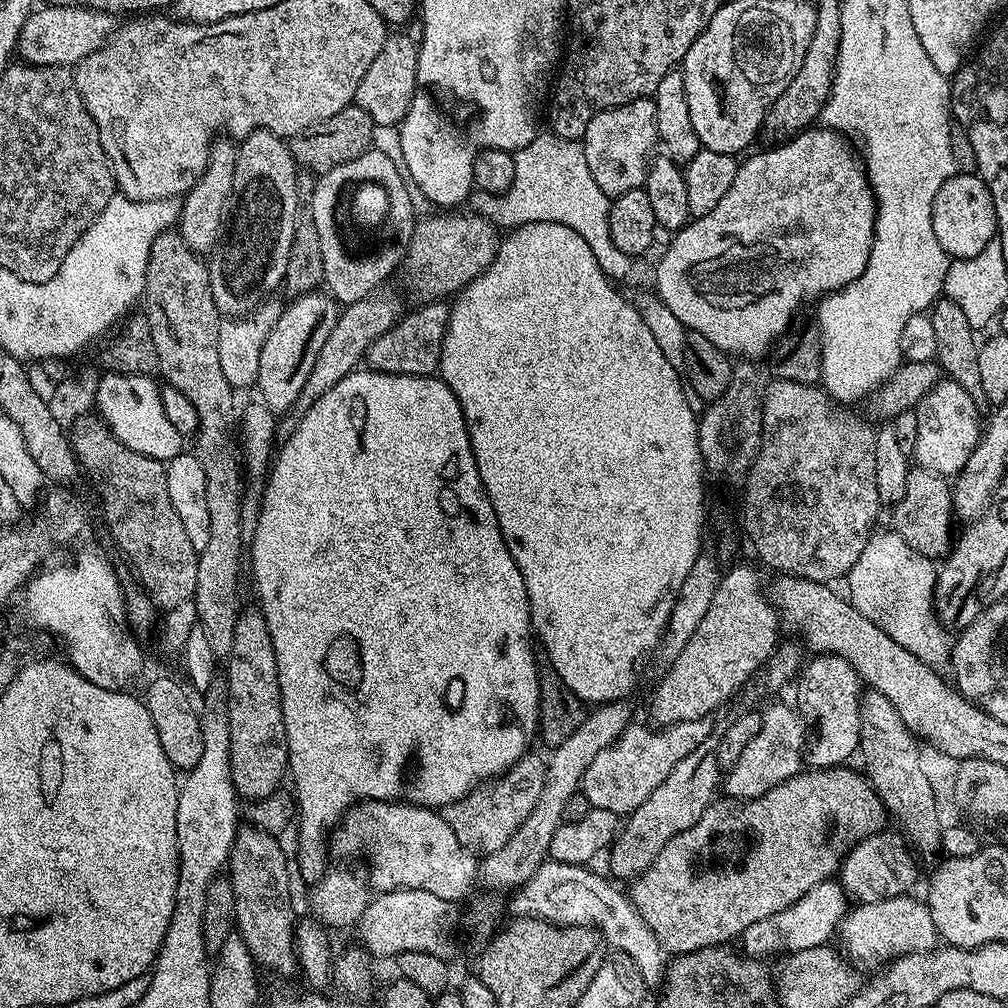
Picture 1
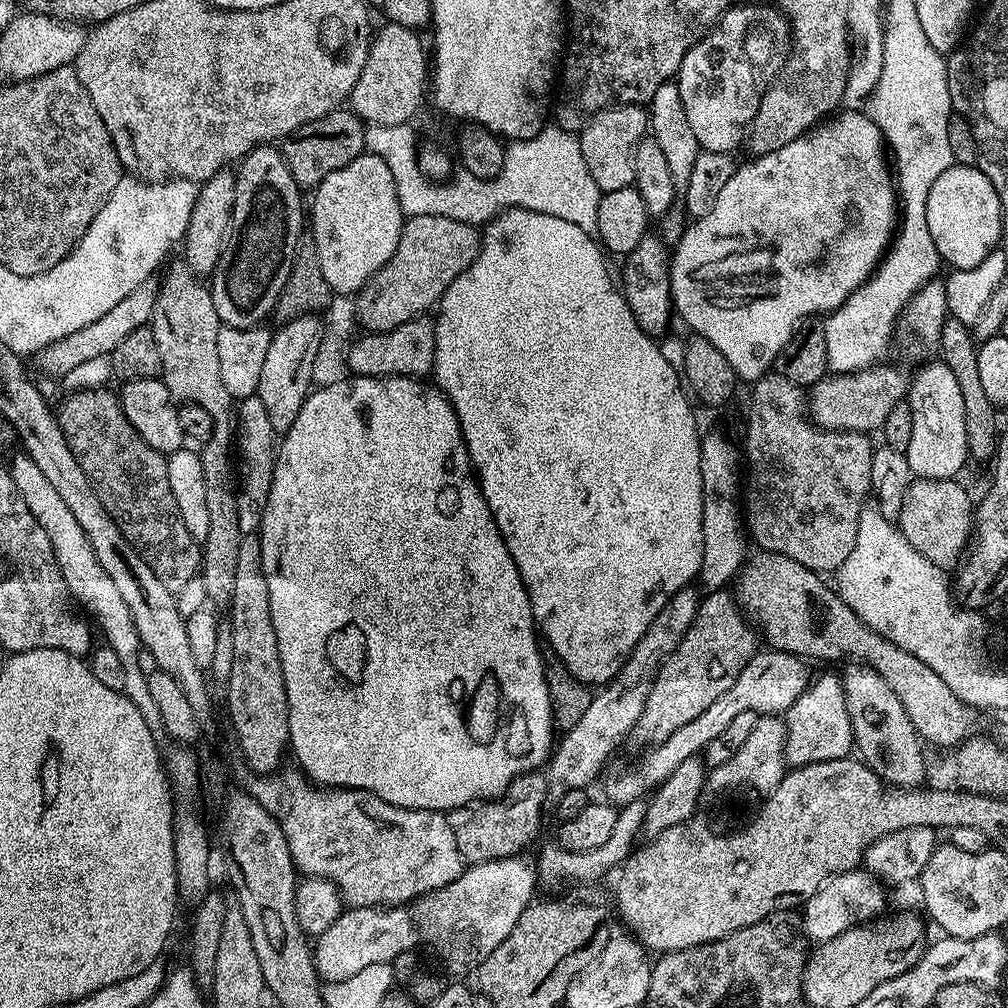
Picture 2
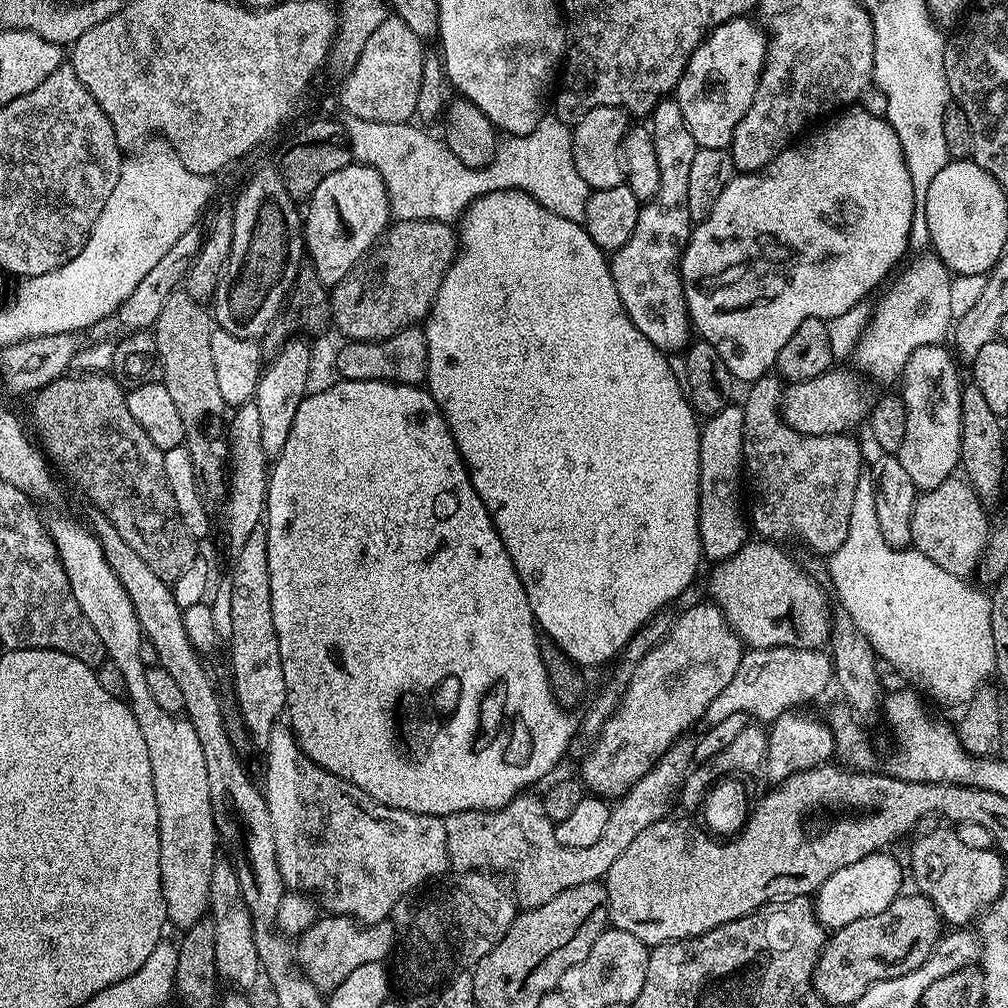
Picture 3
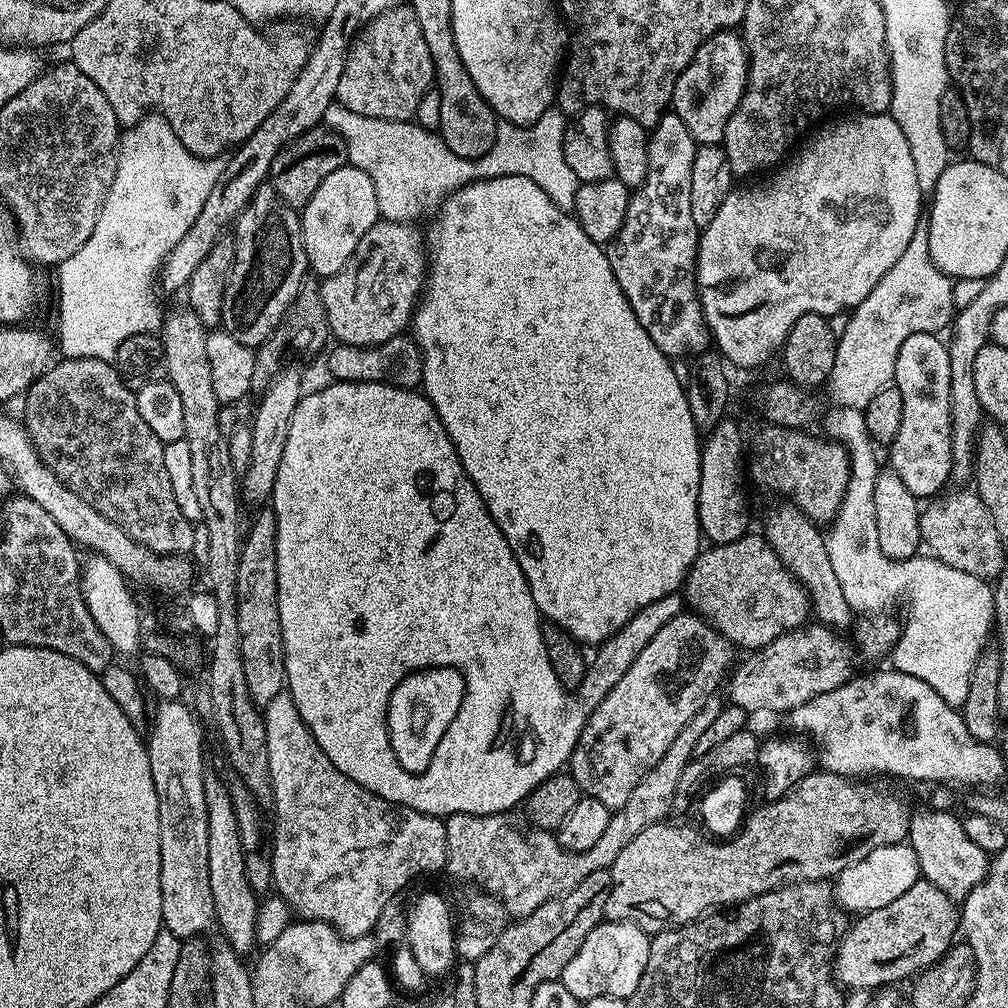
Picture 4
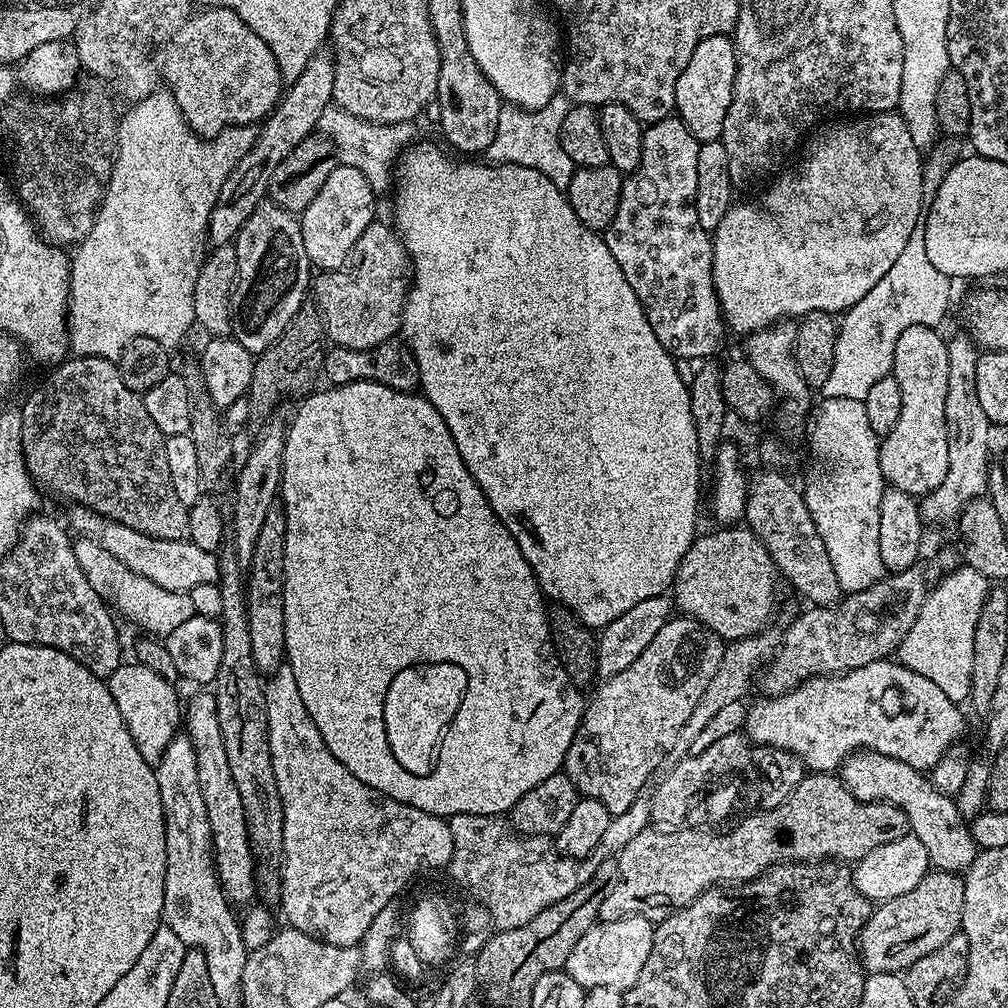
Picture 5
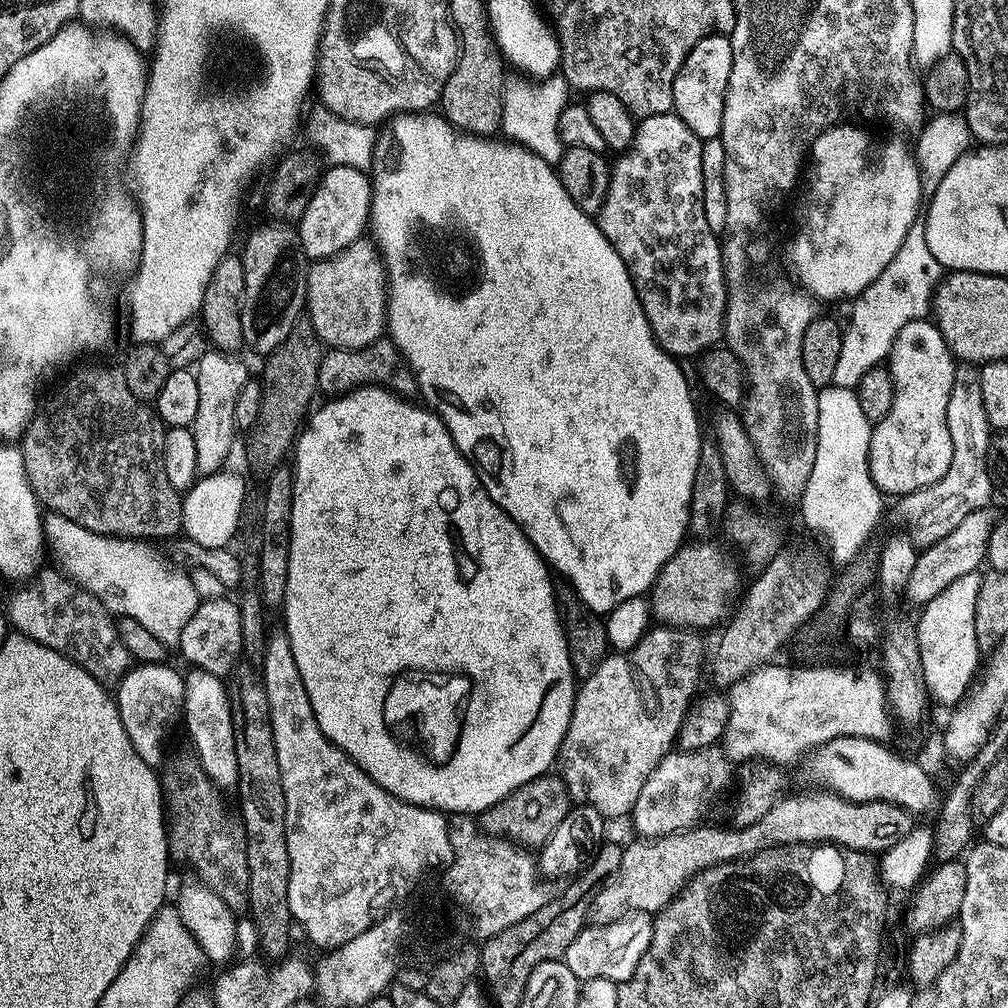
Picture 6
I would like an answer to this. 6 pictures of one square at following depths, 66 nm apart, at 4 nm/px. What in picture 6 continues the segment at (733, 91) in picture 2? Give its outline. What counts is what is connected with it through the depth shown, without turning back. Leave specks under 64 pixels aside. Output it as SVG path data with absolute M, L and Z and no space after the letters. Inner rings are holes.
M713 34L702 38L686 54L678 74L674 78L672 107L675 115L700 141L717 139L722 130L722 110L726 98L726 86L732 69L732 41L727 35Z

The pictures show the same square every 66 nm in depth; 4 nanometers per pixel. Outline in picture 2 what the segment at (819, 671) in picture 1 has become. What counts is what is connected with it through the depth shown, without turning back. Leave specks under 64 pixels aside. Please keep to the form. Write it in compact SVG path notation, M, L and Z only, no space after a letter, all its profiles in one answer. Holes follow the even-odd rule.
M826 672L815 677L782 719L787 728L784 760L791 769L814 762L843 760L853 751L855 740L846 710L843 679L837 673Z

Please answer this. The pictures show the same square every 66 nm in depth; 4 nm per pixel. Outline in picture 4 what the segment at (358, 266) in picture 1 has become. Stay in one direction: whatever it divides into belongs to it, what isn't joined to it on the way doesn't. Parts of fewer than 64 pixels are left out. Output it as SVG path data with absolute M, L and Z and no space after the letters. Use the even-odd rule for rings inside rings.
M351 166L334 170L334 174L329 174L322 186L314 190L314 198L304 205L300 216L309 269L313 273L316 271L315 275L320 278L338 274L354 254L358 242L362 242L362 234L366 234L379 219L378 194L374 192L370 174Z

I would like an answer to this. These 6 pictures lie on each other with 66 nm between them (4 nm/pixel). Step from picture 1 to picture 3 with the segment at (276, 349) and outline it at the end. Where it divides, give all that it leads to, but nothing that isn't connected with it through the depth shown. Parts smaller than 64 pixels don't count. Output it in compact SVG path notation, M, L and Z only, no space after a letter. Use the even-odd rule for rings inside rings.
M304 338L287 340L280 351L267 361L266 367L260 373L260 381L253 396L260 413L260 436L263 450L268 456L279 455L281 447L289 438L290 427L298 406L306 397L306 372L309 369L311 343Z

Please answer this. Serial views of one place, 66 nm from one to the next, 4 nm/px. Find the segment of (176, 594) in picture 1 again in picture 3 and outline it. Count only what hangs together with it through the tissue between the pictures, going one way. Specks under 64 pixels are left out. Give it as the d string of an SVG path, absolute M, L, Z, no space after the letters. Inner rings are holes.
M85 371L74 374L77 377L72 375L60 376L35 393L32 420L40 435L39 443L47 459L56 468L60 467L92 499L91 507L110 518L114 530L122 534L122 542L126 542L126 546L130 546L130 550L134 550L134 554L138 554L138 558L142 558L158 578L175 582L194 562L198 544L176 513L174 494L170 494L170 482L166 482L164 452L150 442L150 434L146 434L146 430L138 426L134 414L130 414L125 389L122 390L113 375Z

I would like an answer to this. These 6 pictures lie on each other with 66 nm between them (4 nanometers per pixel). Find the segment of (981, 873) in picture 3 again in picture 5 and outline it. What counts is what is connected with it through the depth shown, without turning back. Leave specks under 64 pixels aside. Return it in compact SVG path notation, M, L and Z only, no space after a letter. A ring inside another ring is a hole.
M853 752L842 765L842 779L856 800L874 800L903 810L911 835L926 846L928 863L933 869L960 874L974 862L978 845L957 801L939 792L931 779L914 766L877 752Z

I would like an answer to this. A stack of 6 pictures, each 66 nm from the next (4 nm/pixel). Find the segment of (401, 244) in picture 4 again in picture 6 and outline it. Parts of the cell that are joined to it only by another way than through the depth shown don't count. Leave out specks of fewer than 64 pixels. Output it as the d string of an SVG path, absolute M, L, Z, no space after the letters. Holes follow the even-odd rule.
M358 239L337 256L317 260L309 267L306 319L314 326L321 345L329 349L365 348L385 335L389 289L385 261L375 239Z

